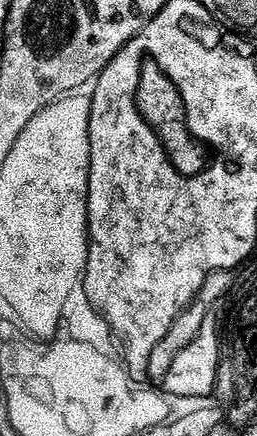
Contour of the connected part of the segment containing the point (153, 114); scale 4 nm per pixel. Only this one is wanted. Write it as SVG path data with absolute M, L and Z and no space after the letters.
M146 58L140 70L139 85L136 90L136 108L138 114L144 118L144 122L152 128L173 169L186 180L198 179L207 167L206 149L194 138L189 128L186 104L178 88L163 72L159 64L150 58Z

